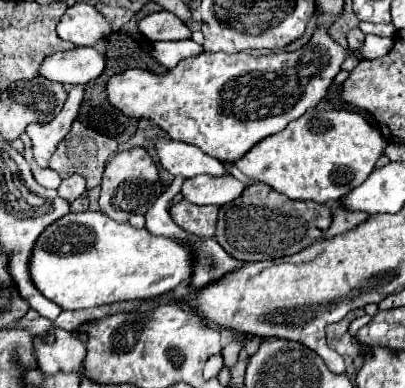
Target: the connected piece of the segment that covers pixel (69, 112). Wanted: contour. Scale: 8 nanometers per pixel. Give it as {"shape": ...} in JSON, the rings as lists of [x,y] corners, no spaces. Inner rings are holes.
{"shape":[[[84,84],[72,86],[72,90],[68,92],[68,100],[64,102],[64,108],[60,110],[60,114],[54,120],[50,120],[46,124],[34,122],[26,128],[28,136],[32,138],[34,158],[36,158],[38,166],[42,166],[42,168],[48,166],[48,160],[54,154],[58,142],[70,132],[70,126],[78,116],[78,108],[80,108],[80,102],[82,102],[82,96],[84,96],[84,88],[86,88]]]}

